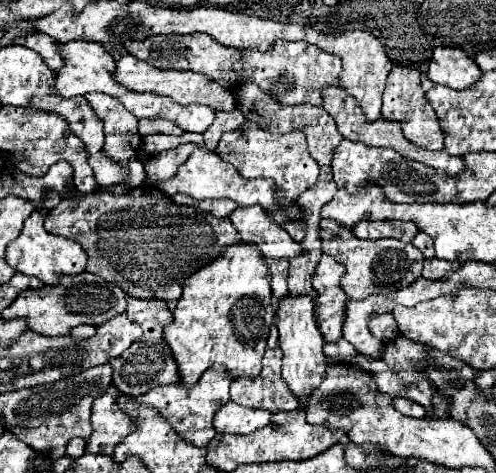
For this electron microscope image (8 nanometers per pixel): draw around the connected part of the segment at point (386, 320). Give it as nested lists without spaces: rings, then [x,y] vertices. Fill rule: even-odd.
[[[379,314],[371,320],[371,332],[375,334],[375,338],[389,340],[391,336],[397,334],[397,326],[395,326],[395,318],[393,314]]]

